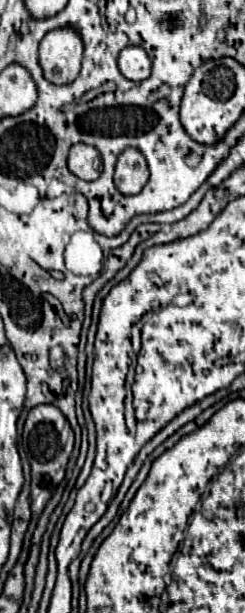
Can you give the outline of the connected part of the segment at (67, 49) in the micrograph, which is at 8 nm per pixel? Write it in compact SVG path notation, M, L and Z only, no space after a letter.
M55 28L39 44L39 62L45 78L53 84L67 84L79 76L83 58L81 34L71 28Z

